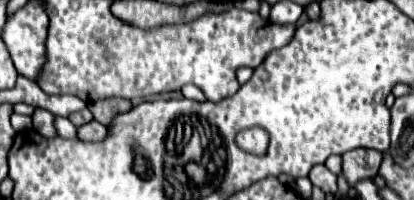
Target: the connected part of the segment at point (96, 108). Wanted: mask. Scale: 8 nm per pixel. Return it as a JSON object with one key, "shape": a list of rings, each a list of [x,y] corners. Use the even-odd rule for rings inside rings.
{"shape":[[[108,98],[104,102],[90,102],[88,108],[94,114],[94,120],[102,122],[104,126],[110,126],[114,116],[128,112],[132,108],[132,104],[128,100],[122,100],[122,98]]]}

